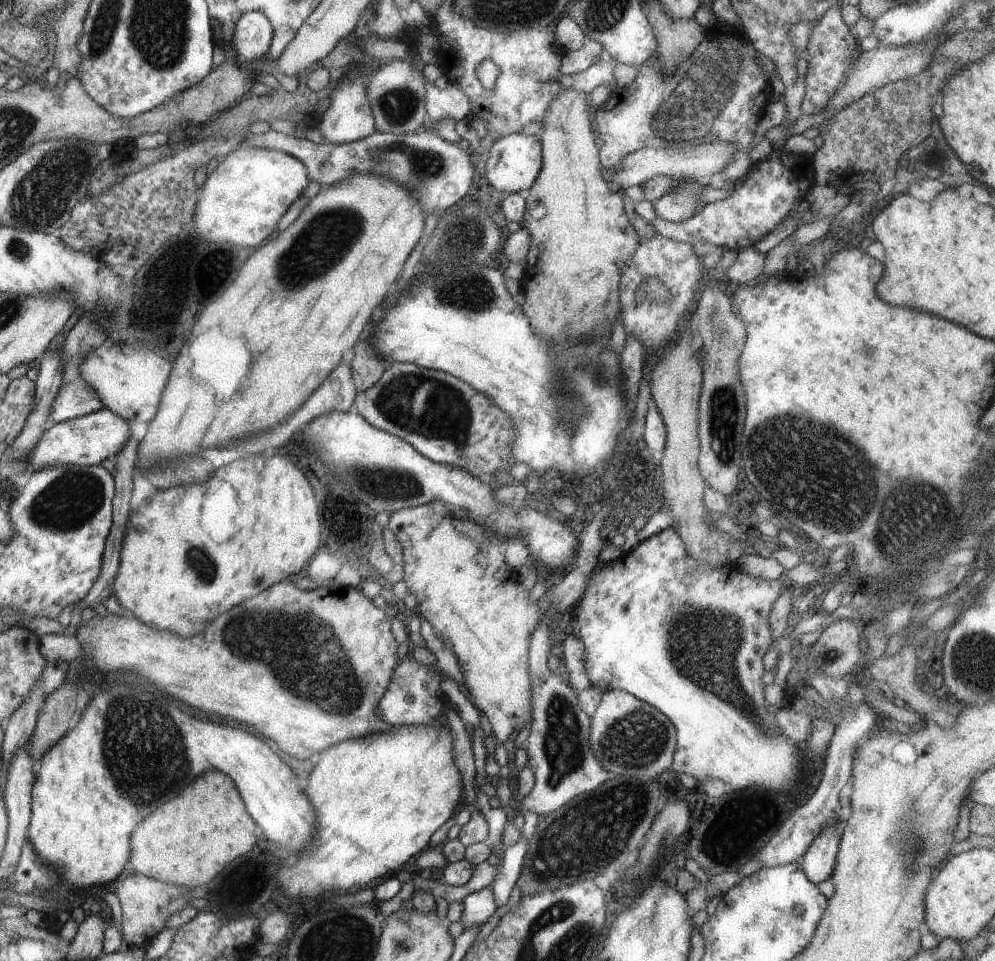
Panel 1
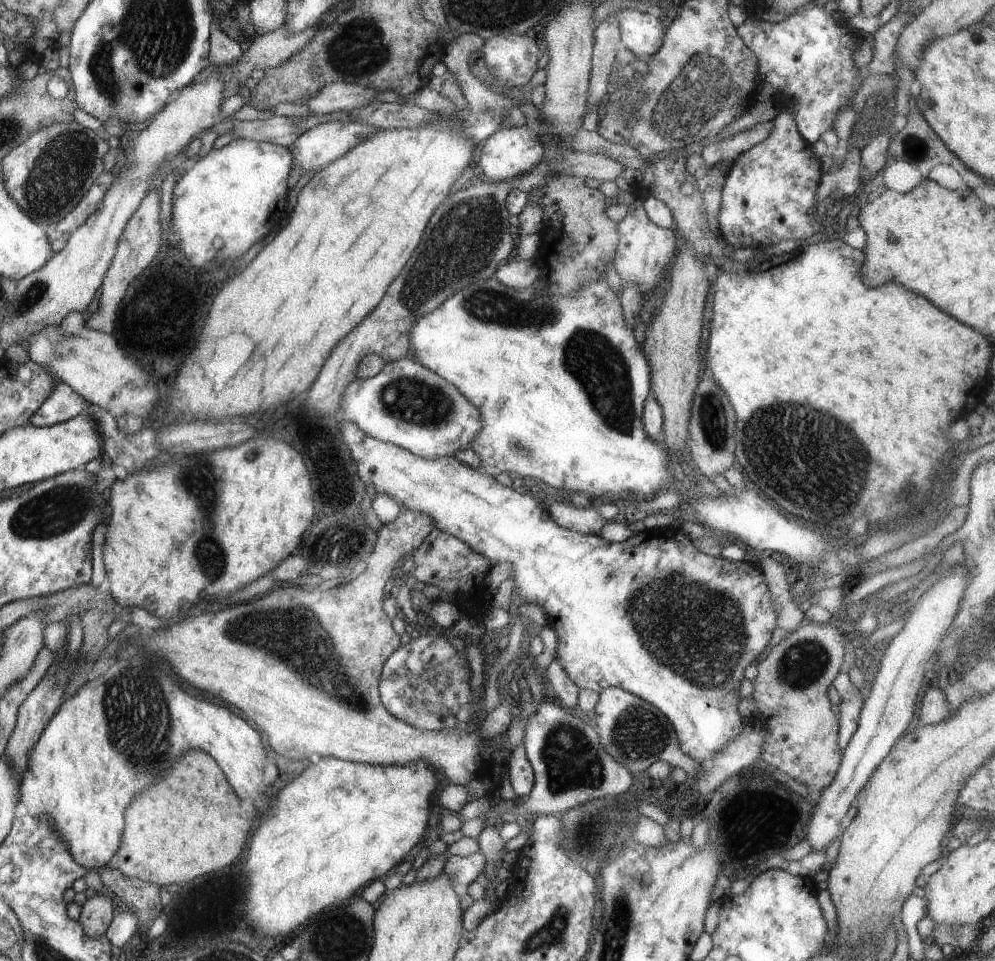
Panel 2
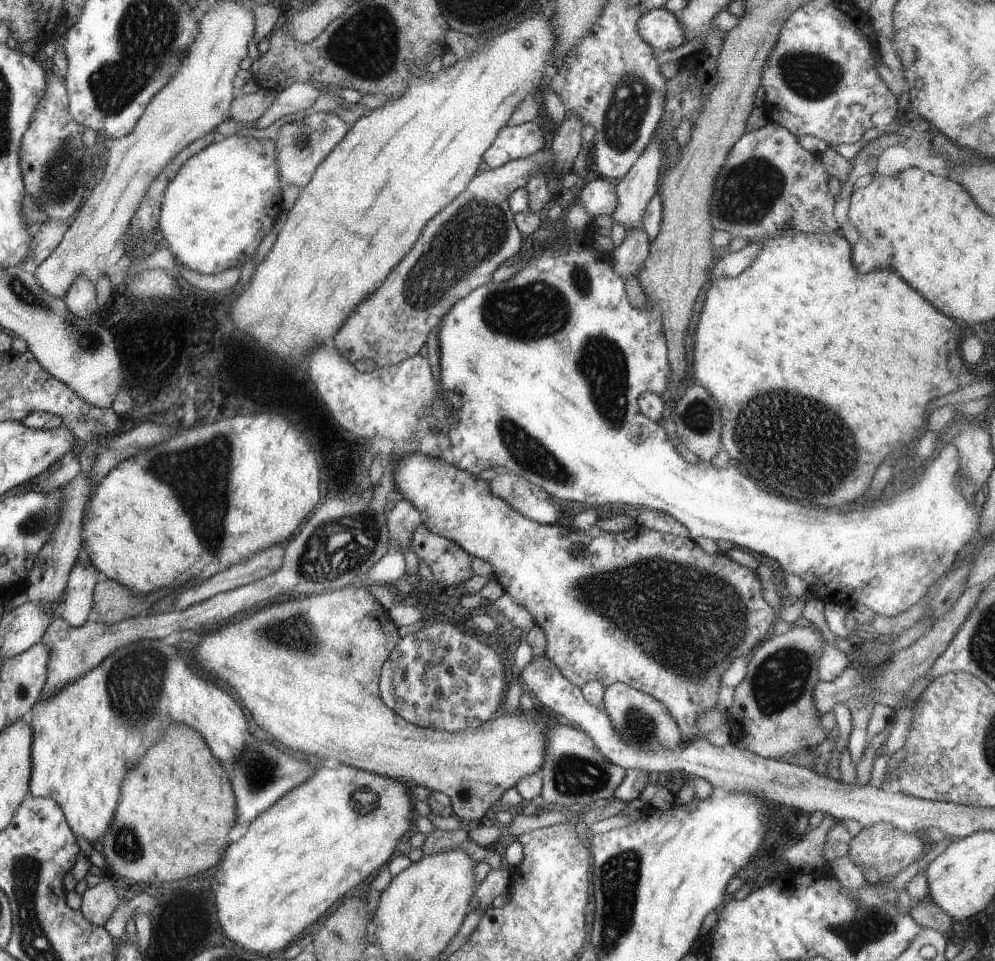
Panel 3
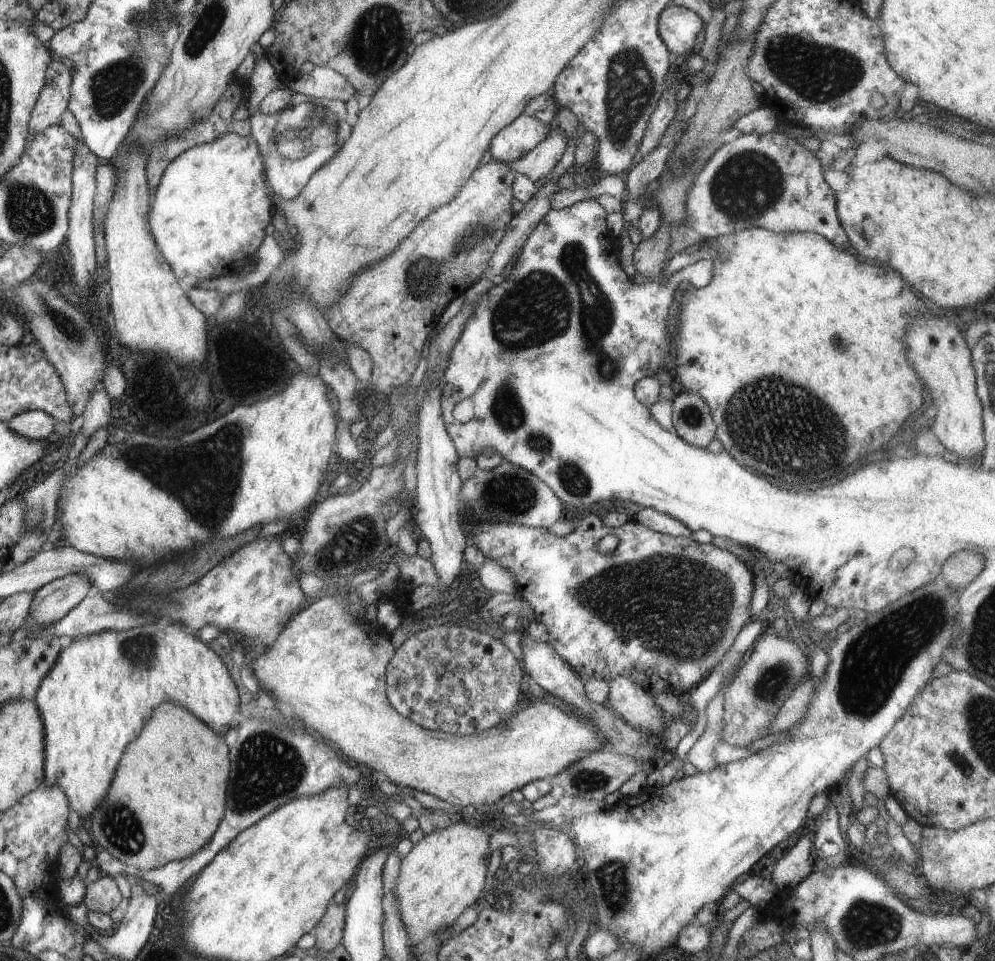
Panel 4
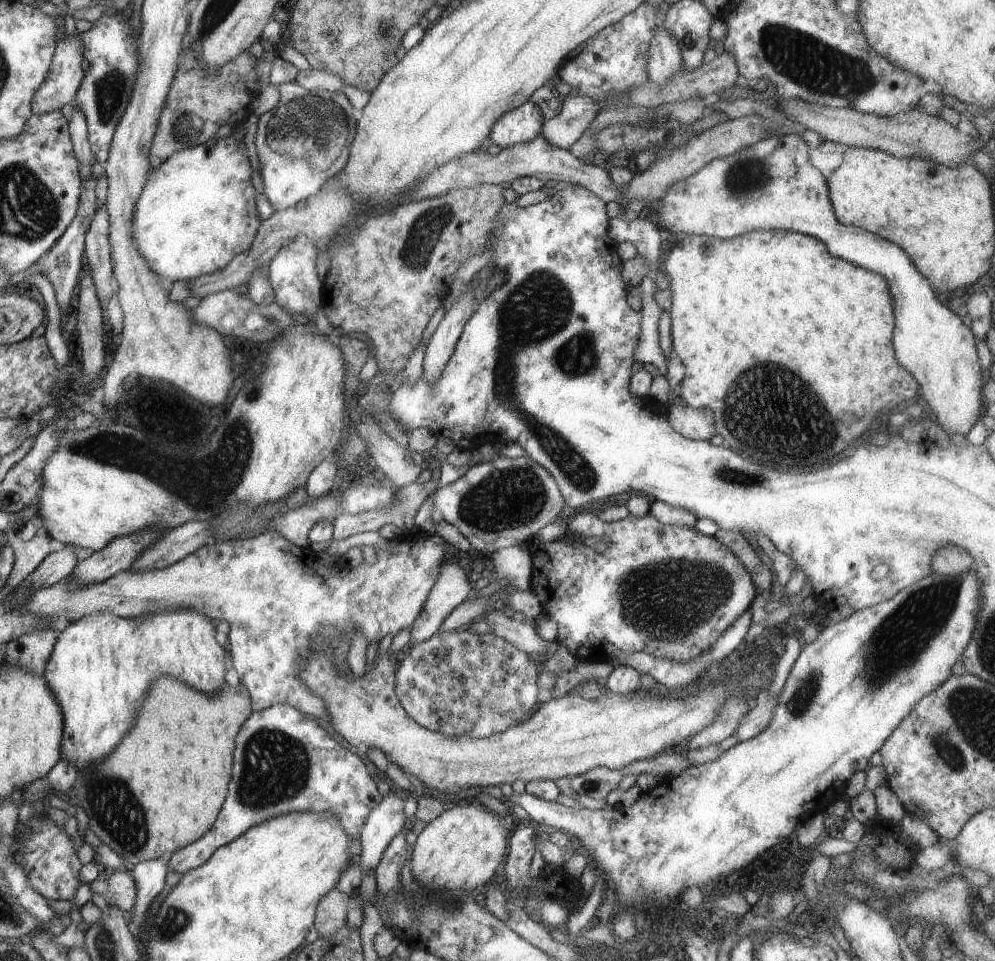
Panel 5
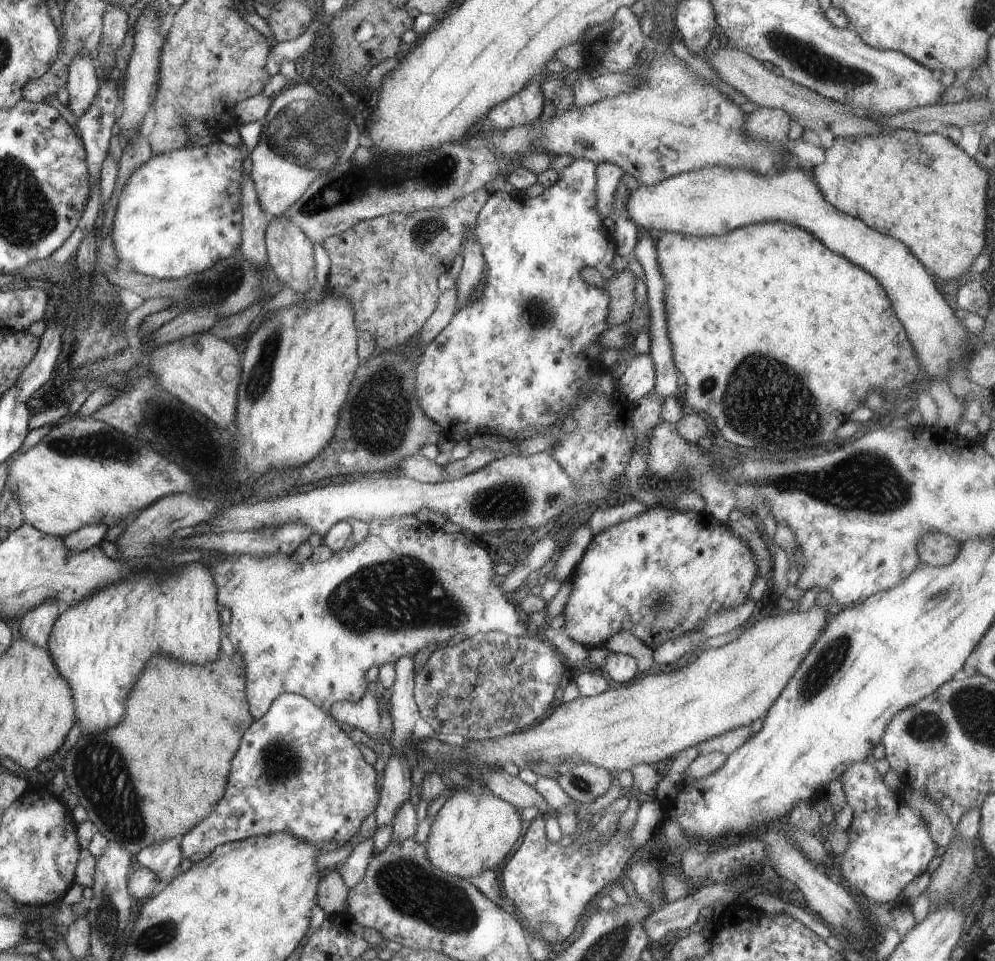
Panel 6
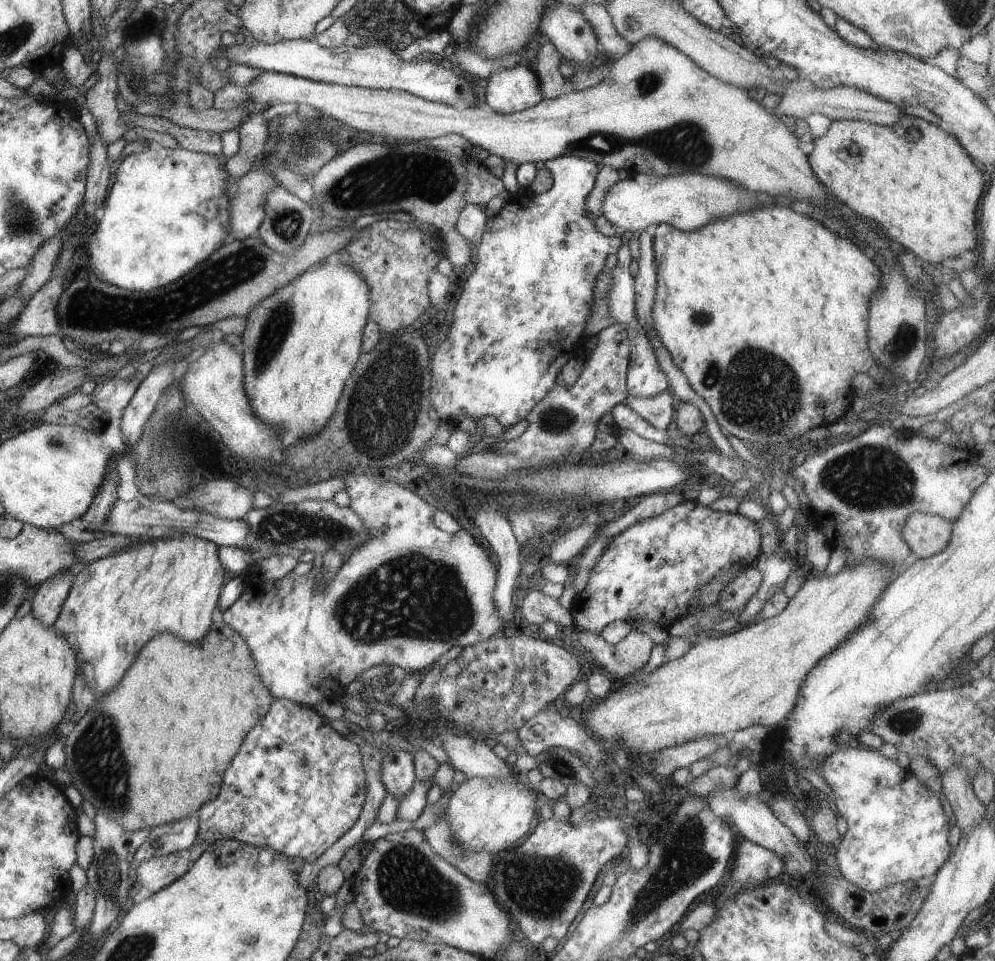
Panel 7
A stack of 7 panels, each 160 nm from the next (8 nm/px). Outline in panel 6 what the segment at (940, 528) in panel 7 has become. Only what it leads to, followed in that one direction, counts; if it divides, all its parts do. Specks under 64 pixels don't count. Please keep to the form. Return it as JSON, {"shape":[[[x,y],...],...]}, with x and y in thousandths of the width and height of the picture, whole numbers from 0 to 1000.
{"shape":[[[938,554],[925,561],[922,566],[924,584],[937,590],[949,590],[957,587],[963,580],[966,566],[956,558]]]}

